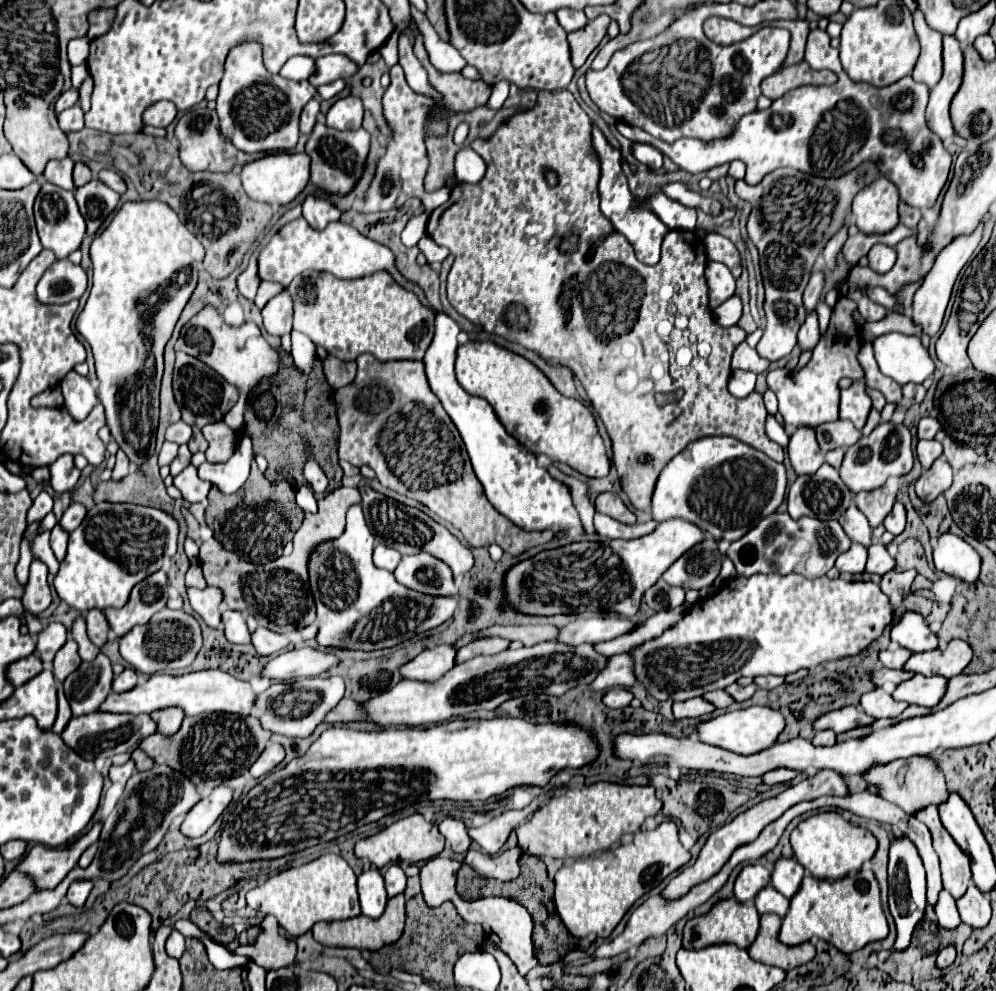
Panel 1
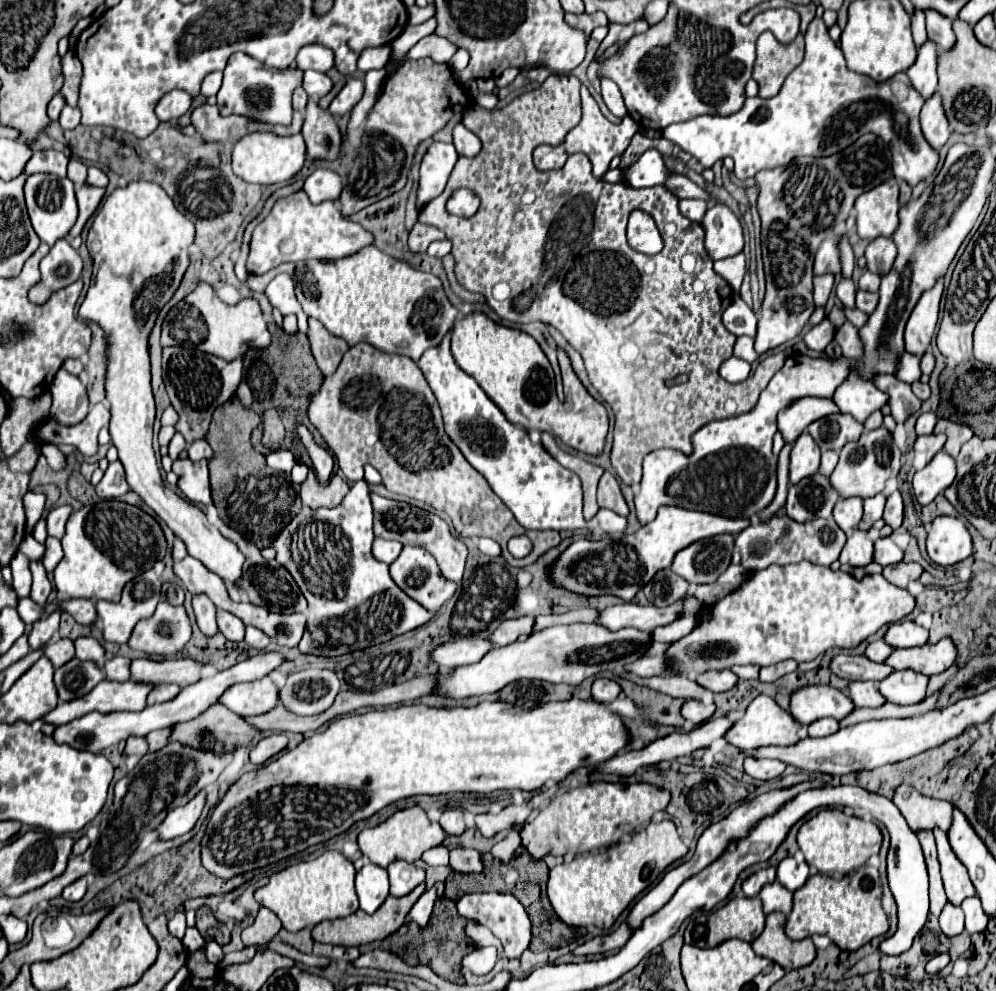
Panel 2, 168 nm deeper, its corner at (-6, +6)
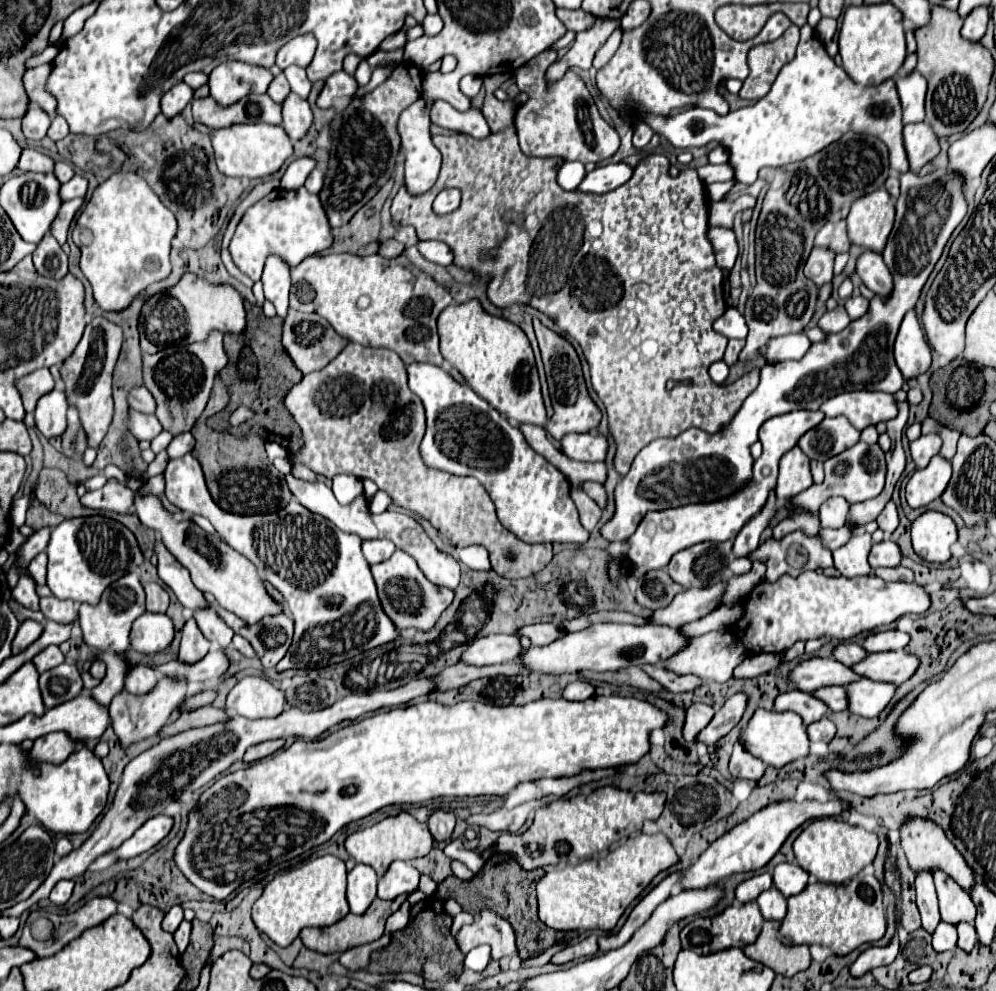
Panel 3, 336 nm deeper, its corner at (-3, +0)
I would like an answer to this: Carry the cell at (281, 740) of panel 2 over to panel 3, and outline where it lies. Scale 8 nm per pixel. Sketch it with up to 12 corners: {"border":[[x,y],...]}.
{"border":[[285,739],[263,741],[243,755],[245,763],[259,761],[285,745]]}

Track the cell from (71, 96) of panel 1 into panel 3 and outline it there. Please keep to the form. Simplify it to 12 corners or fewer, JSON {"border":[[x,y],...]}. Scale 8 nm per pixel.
{"border":[[29,105],[21,131],[31,141],[47,135],[51,117],[39,105]]}

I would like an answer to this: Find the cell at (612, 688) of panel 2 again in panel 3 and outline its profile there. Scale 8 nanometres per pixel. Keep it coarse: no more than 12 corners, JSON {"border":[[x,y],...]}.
{"border":[[587,681],[569,683],[561,695],[567,701],[585,701],[595,695]]}

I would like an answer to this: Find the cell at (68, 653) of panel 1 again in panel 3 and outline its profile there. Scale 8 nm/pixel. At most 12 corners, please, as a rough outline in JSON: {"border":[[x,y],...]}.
{"border":[[49,645],[33,661],[39,673],[63,663],[59,647]]}

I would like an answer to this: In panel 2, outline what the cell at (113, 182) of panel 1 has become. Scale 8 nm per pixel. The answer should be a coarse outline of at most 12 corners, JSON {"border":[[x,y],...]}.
{"border":[[98,167],[88,169],[88,183],[108,185],[108,175]]}

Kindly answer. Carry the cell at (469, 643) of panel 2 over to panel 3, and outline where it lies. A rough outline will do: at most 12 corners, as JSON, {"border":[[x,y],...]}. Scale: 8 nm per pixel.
{"border":[[487,635],[463,653],[469,665],[495,665],[523,655],[519,635]]}

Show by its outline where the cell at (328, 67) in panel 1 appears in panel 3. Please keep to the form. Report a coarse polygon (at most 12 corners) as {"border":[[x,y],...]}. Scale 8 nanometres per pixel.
{"border":[[315,37],[287,41],[275,57],[279,69],[307,67],[315,53]]}

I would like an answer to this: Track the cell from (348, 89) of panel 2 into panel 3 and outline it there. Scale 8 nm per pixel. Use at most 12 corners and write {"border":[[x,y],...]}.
{"border":[[345,71],[331,73],[317,97],[327,109],[337,97],[351,97],[357,81]]}

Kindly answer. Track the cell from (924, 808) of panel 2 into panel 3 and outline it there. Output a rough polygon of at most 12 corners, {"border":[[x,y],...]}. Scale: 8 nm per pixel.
{"border":[[929,819],[901,827],[913,873],[943,871],[971,891],[975,879],[943,829]]}

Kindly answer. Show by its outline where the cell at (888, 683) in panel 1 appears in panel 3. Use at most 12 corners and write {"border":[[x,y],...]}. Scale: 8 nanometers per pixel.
{"border":[[831,657],[805,659],[789,683],[807,693],[861,677]]}

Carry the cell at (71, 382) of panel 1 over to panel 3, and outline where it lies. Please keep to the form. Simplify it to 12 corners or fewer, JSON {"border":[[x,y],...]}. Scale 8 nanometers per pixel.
{"border":[[53,389],[37,401],[35,427],[57,437],[67,427],[67,401]]}

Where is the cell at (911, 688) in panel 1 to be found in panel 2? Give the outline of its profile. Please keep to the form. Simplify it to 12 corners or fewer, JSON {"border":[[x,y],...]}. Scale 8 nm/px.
{"border":[[894,671],[878,689],[890,703],[910,705],[926,697],[922,673]]}

